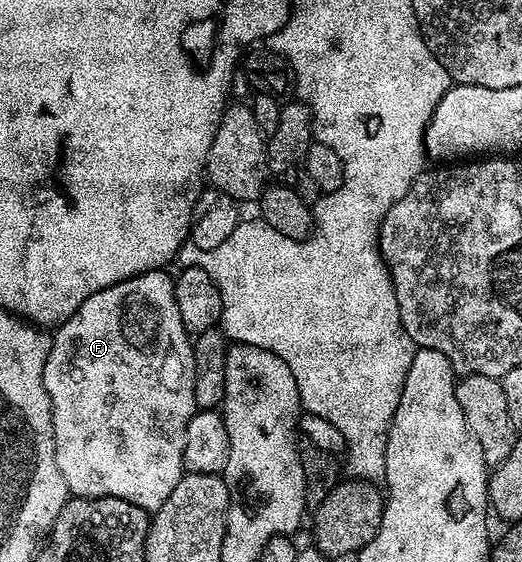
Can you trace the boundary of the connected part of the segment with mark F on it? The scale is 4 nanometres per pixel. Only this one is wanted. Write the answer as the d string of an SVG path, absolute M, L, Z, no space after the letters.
M151 269L148 273L125 279L113 287L105 287L105 291L97 291L97 295L89 295L89 299L85 299L85 303L81 303L81 307L77 307L77 311L73 311L73 315L69 315L69 319L54 330L51 350L43 365L43 382L51 400L55 462L65 479L68 494L77 497L120 497L129 503L137 503L137 507L148 511L161 508L165 499L173 495L173 487L177 487L185 472L183 467L185 431L189 427L189 419L197 412L193 337L188 333L185 323L181 323L181 311L177 311L172 274L167 274L163 269Z

